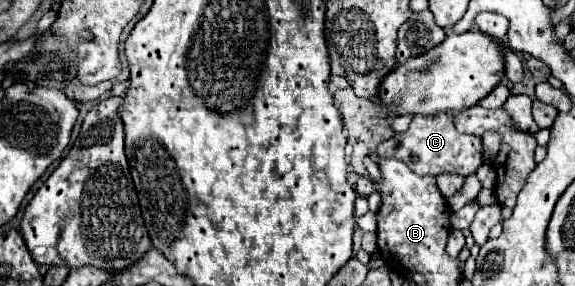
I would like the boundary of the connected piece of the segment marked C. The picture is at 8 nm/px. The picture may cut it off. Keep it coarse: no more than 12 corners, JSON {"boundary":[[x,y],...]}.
{"boundary":[[448,113],[414,117],[382,141],[382,159],[418,175],[474,175],[482,141]]}

